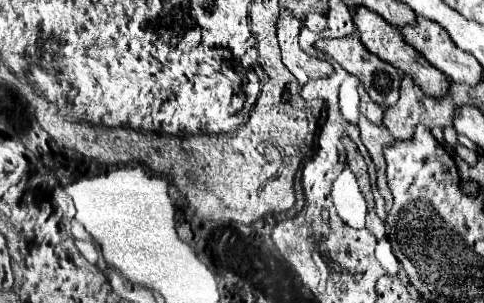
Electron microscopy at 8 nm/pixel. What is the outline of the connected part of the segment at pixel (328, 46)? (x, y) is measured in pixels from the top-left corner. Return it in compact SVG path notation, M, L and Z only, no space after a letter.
M357 34L345 36L345 38L325 38L325 40L317 40L315 48L325 52L327 56L331 56L335 62L339 62L349 74L357 76L359 82L365 86L367 94L371 96L373 102L377 102L383 108L393 106L393 102L397 102L399 98L399 82L401 82L401 72L397 68L393 68L391 64L379 60L377 56L373 56L369 50L365 50L365 46L361 44Z

